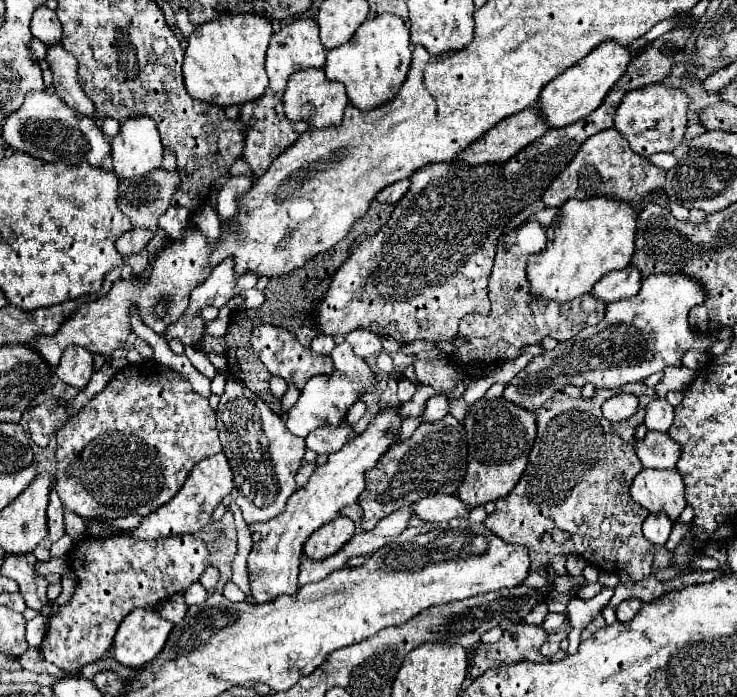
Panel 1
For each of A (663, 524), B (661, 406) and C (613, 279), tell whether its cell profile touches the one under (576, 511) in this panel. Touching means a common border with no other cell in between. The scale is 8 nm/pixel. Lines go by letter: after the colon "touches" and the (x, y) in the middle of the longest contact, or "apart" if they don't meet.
A: touches (643, 532)
B: touches (645, 410)
C: apart

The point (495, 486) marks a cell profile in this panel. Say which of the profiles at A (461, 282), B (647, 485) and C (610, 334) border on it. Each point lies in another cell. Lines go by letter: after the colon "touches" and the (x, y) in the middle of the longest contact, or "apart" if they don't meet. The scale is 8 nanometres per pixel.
A: apart
B: apart
C: touches (517, 405)

